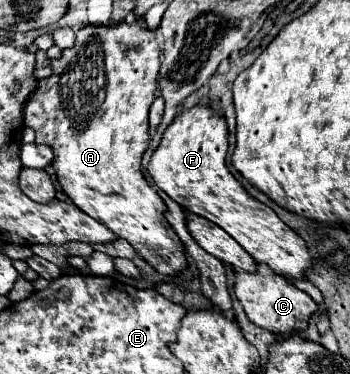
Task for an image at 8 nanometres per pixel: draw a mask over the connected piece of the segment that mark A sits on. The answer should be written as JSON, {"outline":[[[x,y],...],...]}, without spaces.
{"outline":[[[136,18],[134,22],[116,22],[116,24],[108,24],[108,26],[100,26],[100,40],[98,40],[98,26],[82,26],[78,32],[76,32],[76,44],[72,48],[66,48],[62,50],[62,56],[58,60],[50,60],[50,68],[52,68],[52,76],[44,78],[44,80],[38,80],[38,86],[36,90],[28,96],[26,104],[24,104],[24,126],[32,128],[36,132],[36,144],[46,144],[54,150],[54,160],[52,160],[52,166],[56,170],[56,178],[64,190],[64,194],[82,210],[86,212],[88,216],[92,216],[94,220],[102,222],[104,226],[108,226],[112,232],[116,232],[120,238],[128,240],[137,253],[156,270],[160,270],[162,274],[176,274],[180,272],[182,268],[186,268],[186,254],[184,254],[184,248],[182,248],[182,242],[180,238],[176,236],[176,232],[170,228],[170,224],[166,222],[164,218],[164,212],[166,212],[166,206],[162,202],[162,198],[156,194],[154,188],[150,188],[150,184],[144,180],[142,176],[142,154],[146,152],[146,148],[150,146],[150,134],[148,134],[148,110],[158,94],[158,70],[160,70],[160,46],[156,42],[156,32],[146,28],[144,26],[144,20],[142,18]]]}

